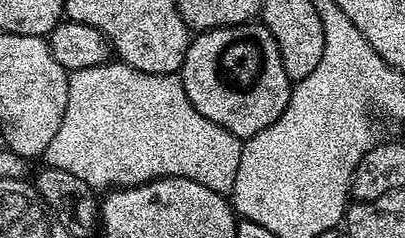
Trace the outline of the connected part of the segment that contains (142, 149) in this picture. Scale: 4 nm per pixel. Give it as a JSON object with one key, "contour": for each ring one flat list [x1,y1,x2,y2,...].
{"contour":[[124,63,113,64,74,69,69,73,67,111,63,111,63,123,59,123,59,131,55,131,55,139,51,139,51,147,43,155,44,164,51,169,71,171,71,175,83,179,94,191,132,189,160,177,182,177,216,193,232,194,235,175,239,175,242,138,199,115,191,99,187,99,180,76,144,73]]}

